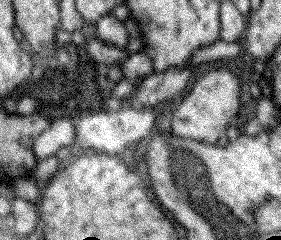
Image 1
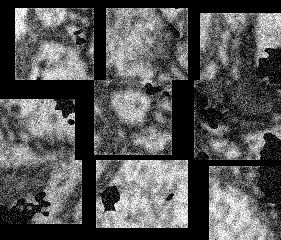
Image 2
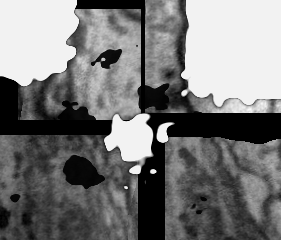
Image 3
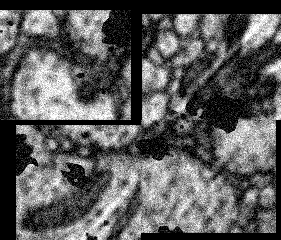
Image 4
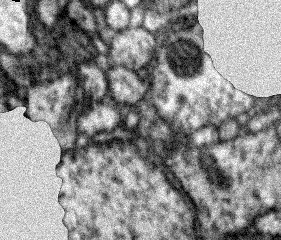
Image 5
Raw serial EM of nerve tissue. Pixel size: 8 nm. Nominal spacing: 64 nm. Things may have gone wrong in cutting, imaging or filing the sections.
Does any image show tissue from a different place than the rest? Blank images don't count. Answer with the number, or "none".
3

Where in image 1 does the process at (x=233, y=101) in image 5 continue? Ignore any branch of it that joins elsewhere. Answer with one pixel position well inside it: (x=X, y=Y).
(x=215, y=97)

